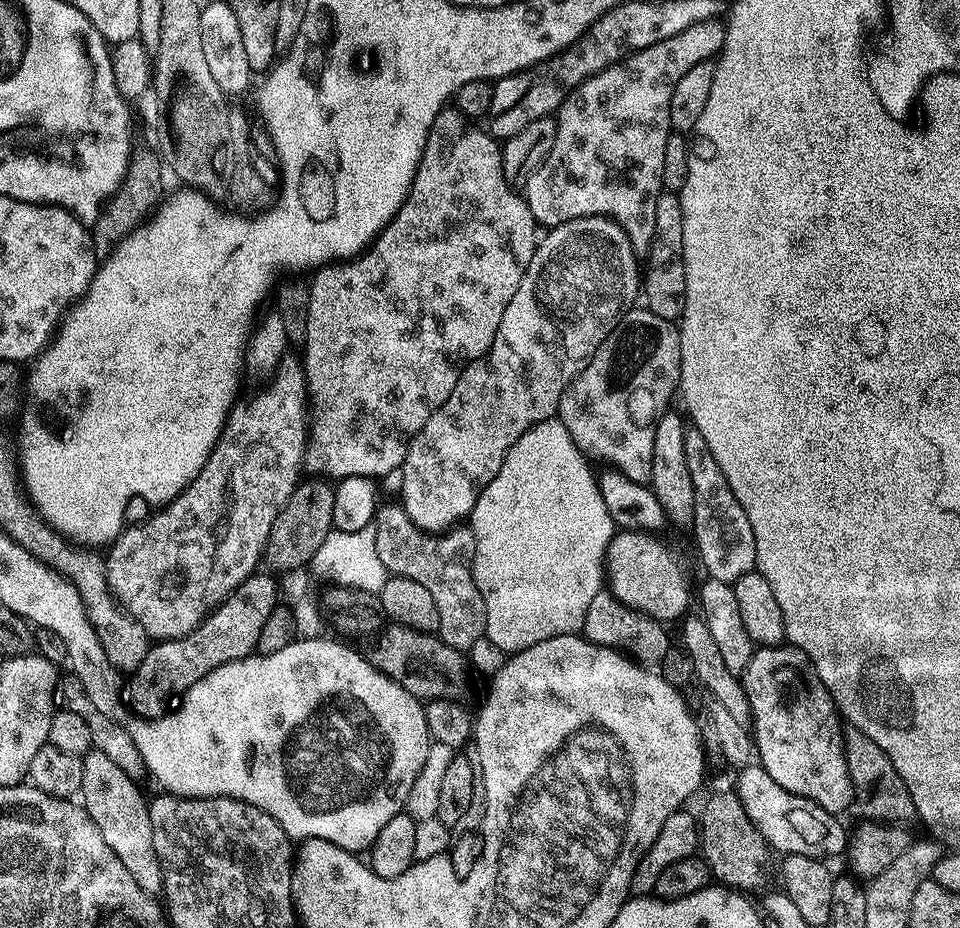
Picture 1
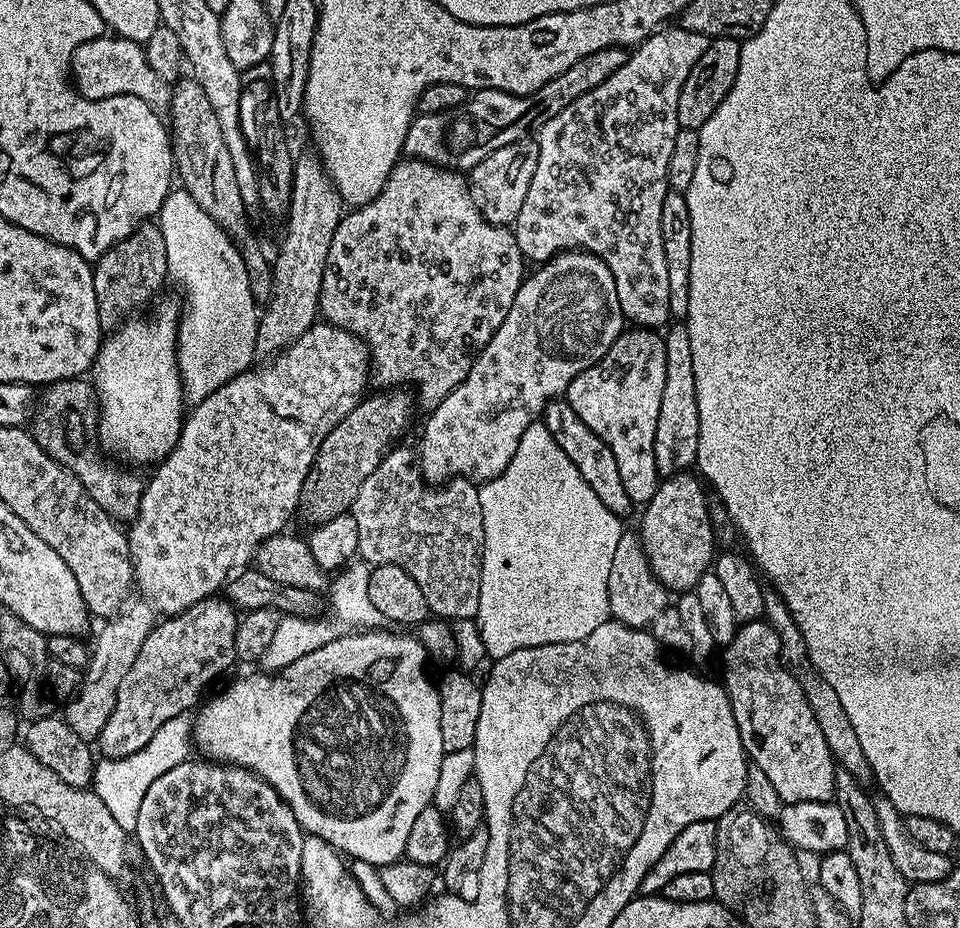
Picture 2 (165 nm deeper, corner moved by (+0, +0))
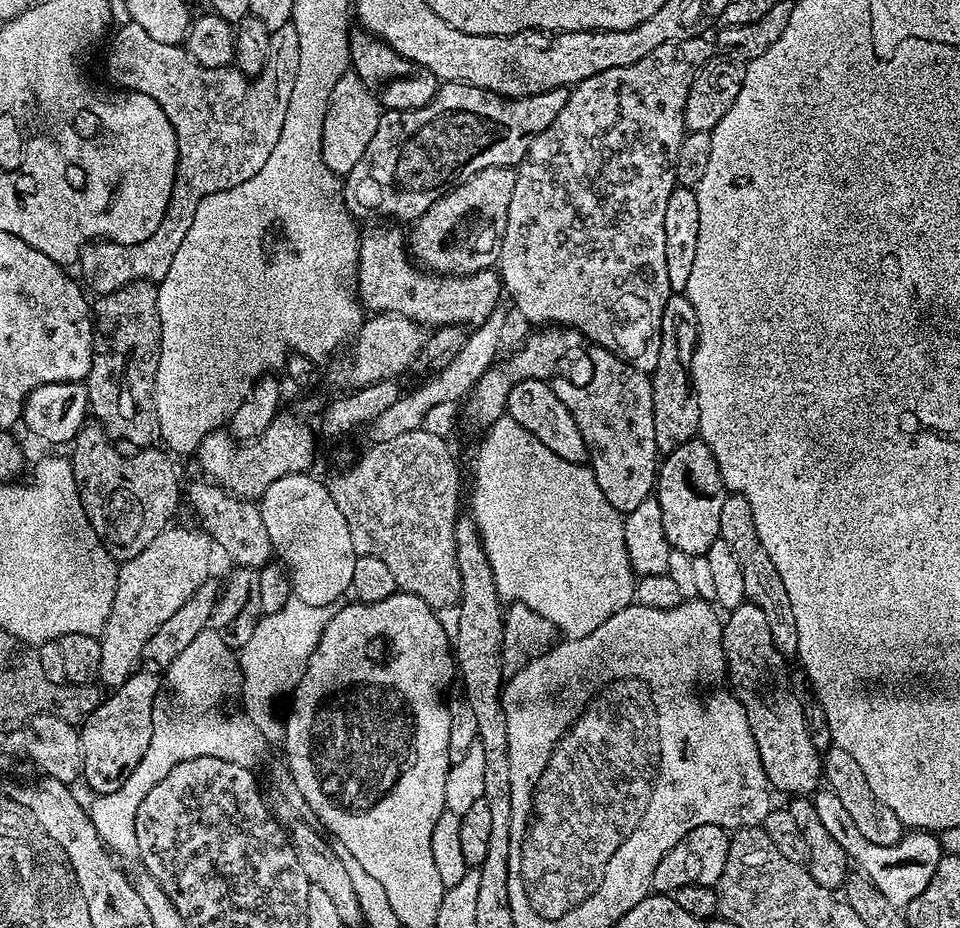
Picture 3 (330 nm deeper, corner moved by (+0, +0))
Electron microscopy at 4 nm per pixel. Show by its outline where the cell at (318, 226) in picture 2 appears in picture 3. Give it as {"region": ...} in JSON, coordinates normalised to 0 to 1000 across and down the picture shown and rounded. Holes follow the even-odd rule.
{"region":[[[364,73],[352,84],[344,106],[341,107],[340,126],[335,138],[335,170],[346,186],[358,192],[373,177],[381,157],[394,140],[394,131],[399,125],[396,109]]]}

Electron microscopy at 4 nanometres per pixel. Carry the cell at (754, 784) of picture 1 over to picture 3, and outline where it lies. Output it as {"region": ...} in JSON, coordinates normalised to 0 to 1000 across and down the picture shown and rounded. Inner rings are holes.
{"region":[[[854,851],[845,859],[848,873],[852,875],[852,886],[860,890],[861,897],[881,916],[884,928],[892,931],[895,939],[910,955],[915,955],[920,966],[927,971],[927,976],[942,981],[965,955],[969,955],[969,946],[973,946],[973,938],[977,938],[980,925],[979,902],[967,894],[946,894],[931,912],[910,912],[910,907],[902,907],[902,902],[894,895],[894,889],[885,883],[885,877],[877,870],[873,856],[865,851]]]}

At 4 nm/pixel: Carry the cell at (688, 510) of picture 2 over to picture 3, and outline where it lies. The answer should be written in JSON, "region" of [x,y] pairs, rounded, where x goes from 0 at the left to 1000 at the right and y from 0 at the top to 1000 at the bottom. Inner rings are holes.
{"region":[[[726,472],[716,474],[706,481],[706,485],[695,488],[685,500],[681,533],[690,545],[690,567],[694,570],[696,587],[721,600],[734,599],[740,588],[750,581],[748,561],[756,533],[752,511],[740,481]]]}

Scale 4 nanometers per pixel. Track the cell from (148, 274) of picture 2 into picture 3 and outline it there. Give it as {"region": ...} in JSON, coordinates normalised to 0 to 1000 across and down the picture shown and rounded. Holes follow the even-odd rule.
{"region":[[[142,302],[120,315],[101,318],[95,329],[96,393],[90,411],[92,438],[117,476],[139,478],[142,485],[167,474],[163,408],[169,356],[163,313],[161,305]]]}

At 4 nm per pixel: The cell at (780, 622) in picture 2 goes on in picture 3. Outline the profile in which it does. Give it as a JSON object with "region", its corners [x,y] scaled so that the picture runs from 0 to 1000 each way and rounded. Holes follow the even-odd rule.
{"region":[[[755,533],[748,567],[750,581],[756,584],[756,588],[760,588],[760,593],[765,593],[765,598],[773,610],[773,624],[777,630],[776,648],[794,657],[798,671],[802,673],[802,688],[806,688],[806,696],[813,702],[813,706],[818,709],[828,708],[831,700],[831,670],[827,666],[827,656],[823,654],[823,643],[819,641],[820,628],[815,627],[815,622],[806,611],[806,605],[794,589],[794,580],[790,580],[781,541],[777,541],[775,534]]]}

